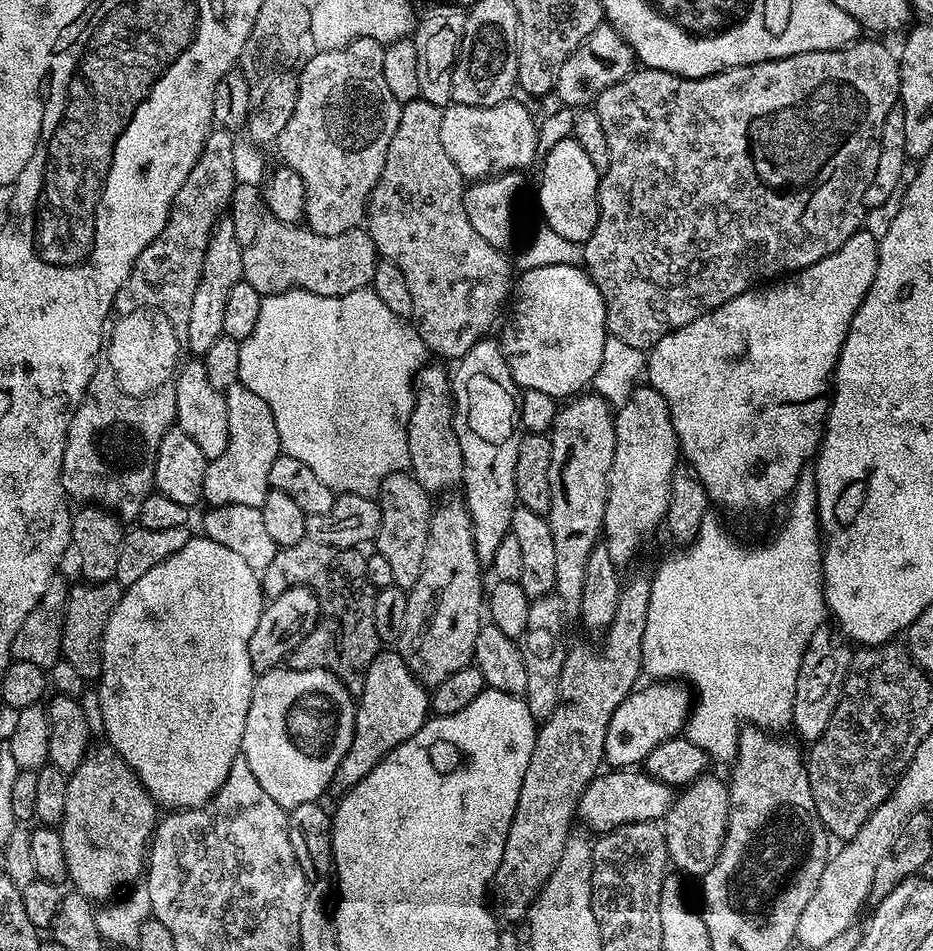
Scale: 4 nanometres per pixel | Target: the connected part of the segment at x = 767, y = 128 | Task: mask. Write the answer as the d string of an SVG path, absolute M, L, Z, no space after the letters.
M861 38L856 43L848 44L845 48L839 48L838 50L803 52L802 54L794 54L786 58L758 62L750 66L734 66L733 68L722 70L718 74L710 74L702 78L686 78L678 74L670 74L666 70L641 67L639 70L634 70L622 82L618 82L606 90L602 90L602 94L596 100L594 107L598 114L598 119L602 121L602 130L606 133L606 142L610 146L610 166L600 177L600 221L598 222L598 226L594 226L594 234L590 234L588 241L582 245L584 249L582 264L602 294L602 302L606 306L606 322L608 323L608 330L611 336L618 338L622 342L626 342L626 346L634 346L641 350L651 349L652 345L658 343L666 334L670 334L674 330L678 330L682 326L694 322L702 314L713 312L718 306L730 302L730 298L738 298L738 294L757 287L761 282L768 282L773 278L783 277L785 274L795 274L804 268L814 266L814 262L818 262L822 258L834 254L834 250L841 248L855 232L861 231L866 211L864 207L864 195L874 178L874 174L878 170L882 122L886 122L886 114L890 114L890 110L897 107L900 98L900 62L897 53L893 49L891 52L886 45L879 44L876 41L879 39L868 39L872 40Z

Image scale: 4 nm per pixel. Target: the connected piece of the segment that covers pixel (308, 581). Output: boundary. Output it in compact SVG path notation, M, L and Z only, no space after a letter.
M302 539L297 545L277 547L274 562L266 566L262 573L262 587L265 597L271 598L282 594L286 586L303 586L310 588L320 600L320 620L316 629L299 644L290 657L291 667L298 670L326 670L334 674L347 686L349 692L359 694L364 689L364 679L368 673L370 662L382 650L382 641L374 626L374 602L377 589L373 588L368 577L368 562L363 551L355 548L339 548L338 546L322 546L322 542Z

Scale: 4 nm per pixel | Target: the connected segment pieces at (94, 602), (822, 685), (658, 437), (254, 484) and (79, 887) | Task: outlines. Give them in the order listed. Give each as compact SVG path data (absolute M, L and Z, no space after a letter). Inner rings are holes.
M115 580L101 584L79 583L73 583L68 590L60 654L62 659L70 662L70 666L77 668L85 682L96 682L99 681L102 670L102 642L106 634L106 622L110 622L110 614L114 614L118 606L122 589Z
M822 627L816 631L814 638L810 638L806 653L803 654L802 666L799 667L791 723L793 730L806 739L806 742L819 738L829 725L843 692L844 680L848 676L852 657L849 641L841 636L835 627Z
M637 386L630 394L628 401L615 409L616 445L614 446L614 462L608 471L608 497L606 498L606 514L602 529L602 542L610 550L610 558L618 566L628 564L640 552L644 539L665 523L670 502L670 482L672 471L678 467L681 459L680 443L674 430L674 422L668 413L666 398L658 394L651 386Z
M240 383L230 386L230 390L224 393L224 401L230 422L230 438L226 454L208 462L204 500L212 506L237 504L262 508L269 492L270 466L274 466L274 458L282 454L274 414L270 414L270 406L266 406L258 394L246 390L246 386Z
M107 746L93 747L68 776L66 810L58 825L62 850L66 850L67 879L72 880L71 887L90 902L108 902L117 895L115 892L119 888L127 889L135 885L139 881L136 879L145 875L148 850L157 823L158 805L146 786L142 786L138 774L134 774L134 770L114 749Z

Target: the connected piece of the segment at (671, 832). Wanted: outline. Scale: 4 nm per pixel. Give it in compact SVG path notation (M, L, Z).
M712 775L699 776L687 785L681 791L684 793L673 799L662 821L669 861L675 867L677 864L681 873L689 872L696 878L704 877L710 866L714 866L728 829L728 786L723 779Z

